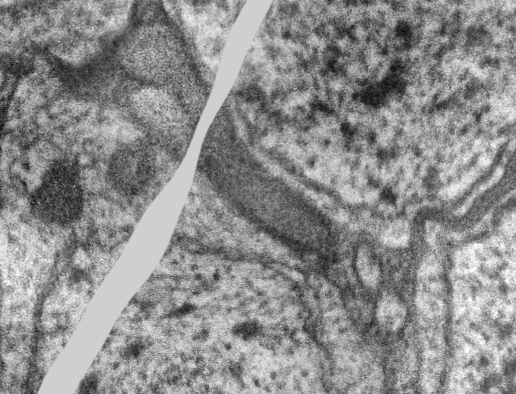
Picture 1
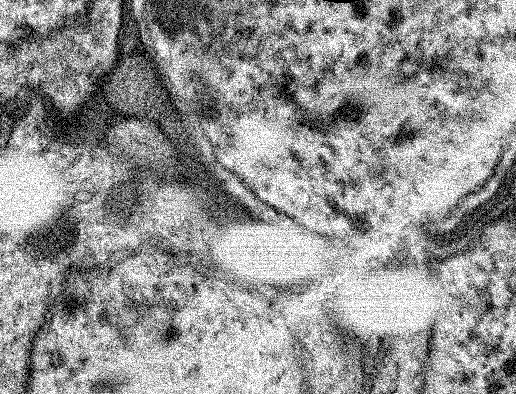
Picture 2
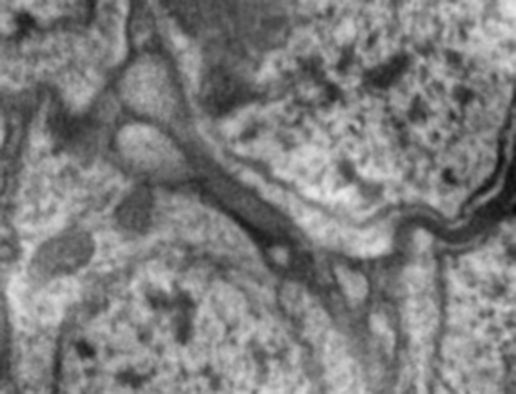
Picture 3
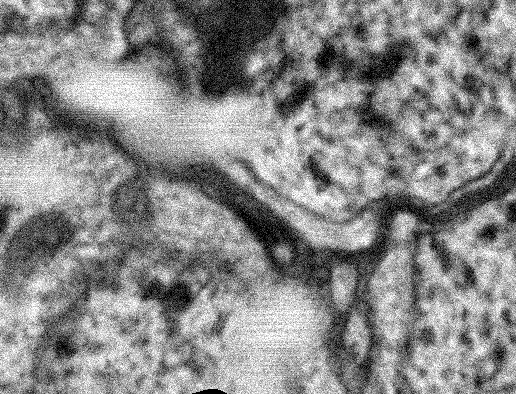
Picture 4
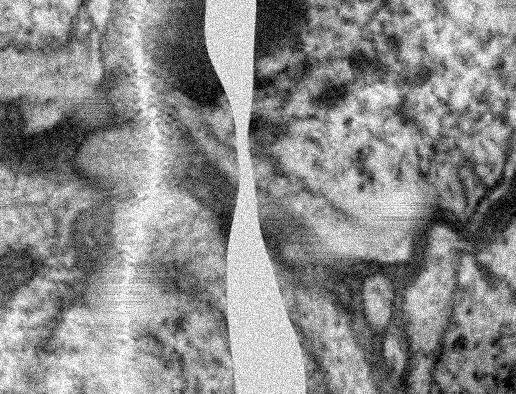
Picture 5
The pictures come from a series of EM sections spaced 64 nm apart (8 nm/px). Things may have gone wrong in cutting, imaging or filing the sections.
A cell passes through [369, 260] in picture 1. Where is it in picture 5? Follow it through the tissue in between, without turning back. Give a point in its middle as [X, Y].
[377, 296]

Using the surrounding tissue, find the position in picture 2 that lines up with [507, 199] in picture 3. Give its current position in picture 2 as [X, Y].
[495, 203]

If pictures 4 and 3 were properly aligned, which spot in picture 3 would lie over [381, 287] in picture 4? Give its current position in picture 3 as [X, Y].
[399, 296]

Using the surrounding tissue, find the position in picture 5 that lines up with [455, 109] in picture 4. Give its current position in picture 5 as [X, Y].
[466, 116]

